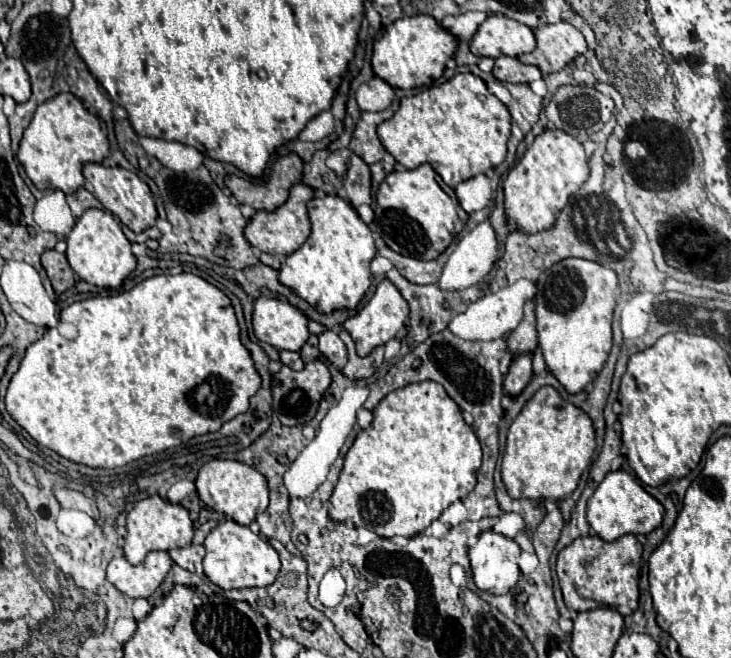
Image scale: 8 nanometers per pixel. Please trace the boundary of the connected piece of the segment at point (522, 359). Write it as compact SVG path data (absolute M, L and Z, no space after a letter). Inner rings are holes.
M521 354L517 356L511 366L509 366L509 372L507 372L507 378L503 382L503 390L505 394L509 394L511 398L519 396L523 392L523 388L529 384L533 376L533 370L531 370L531 356L529 354Z

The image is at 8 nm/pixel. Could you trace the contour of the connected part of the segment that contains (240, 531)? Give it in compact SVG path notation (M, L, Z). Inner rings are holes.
M233 520L221 522L211 534L205 538L205 558L203 558L203 570L205 576L225 588L253 588L253 586L269 586L277 578L277 572L281 568L279 556L273 550L273 546L265 540L261 540L257 534L253 534L247 526L241 526Z

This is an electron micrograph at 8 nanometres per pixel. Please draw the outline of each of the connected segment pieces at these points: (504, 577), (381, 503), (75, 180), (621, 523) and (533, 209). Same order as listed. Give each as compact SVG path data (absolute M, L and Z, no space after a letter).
M493 530L483 532L477 544L469 548L469 564L475 586L491 594L509 592L521 576L517 566L519 554L521 550L515 540L495 534Z
M417 382L387 394L373 410L373 422L361 430L345 454L345 466L329 498L329 518L333 522L351 520L355 528L367 528L381 538L417 536L453 502L463 500L475 488L475 474L481 466L481 446L465 424L459 406L437 382Z
M57 94L55 98L41 104L27 126L23 140L19 144L17 158L23 164L29 180L39 190L61 190L65 194L77 192L83 184L83 164L103 162L109 156L107 128L101 118L89 114L81 100L67 94Z
M623 470L609 472L587 502L587 522L591 530L595 530L595 534L605 542L613 542L625 534L637 536L653 532L661 524L663 512L663 506L643 490L639 480Z
M545 130L527 148L525 156L511 168L505 188L505 214L525 234L537 234L553 228L559 212L565 208L571 194L589 178L589 164L583 144L561 130Z

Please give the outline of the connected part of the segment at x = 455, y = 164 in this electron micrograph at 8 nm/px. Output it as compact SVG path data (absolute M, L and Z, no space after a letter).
M457 74L442 84L424 88L418 94L404 97L393 118L377 126L377 134L387 152L405 168L413 170L421 164L431 164L443 182L455 188L459 182L469 180L477 174L485 174L499 166L507 154L507 140L511 136L511 116L503 102L499 102L479 76Z

